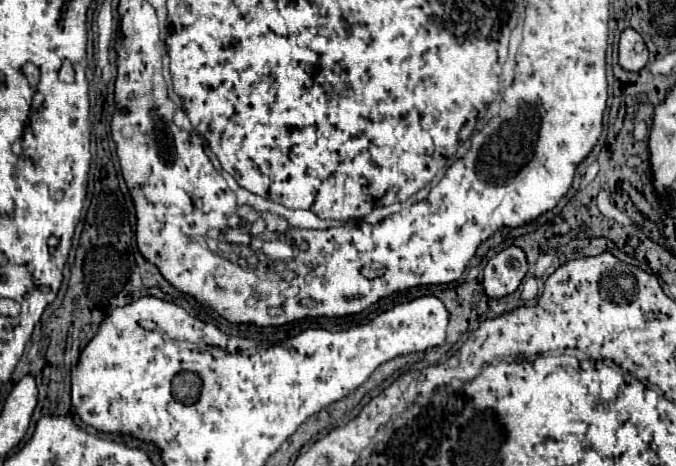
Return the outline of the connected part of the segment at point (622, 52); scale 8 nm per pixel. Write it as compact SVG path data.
M625 29L619 39L619 65L625 71L639 71L647 65L647 47L635 29Z

